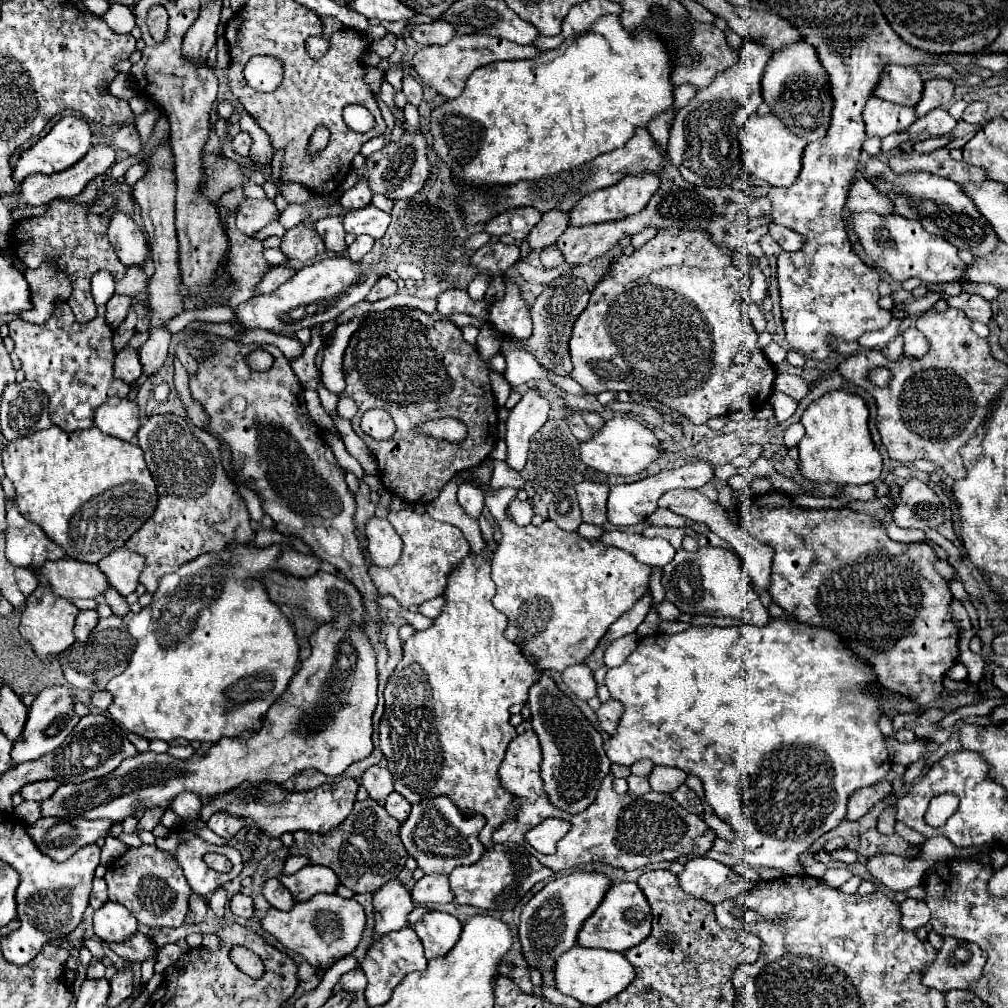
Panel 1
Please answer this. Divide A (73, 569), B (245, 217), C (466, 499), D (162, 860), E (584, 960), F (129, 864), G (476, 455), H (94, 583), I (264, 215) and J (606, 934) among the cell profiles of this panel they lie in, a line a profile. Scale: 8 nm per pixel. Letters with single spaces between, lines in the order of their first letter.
A H
B I
C
D F
E
G
J

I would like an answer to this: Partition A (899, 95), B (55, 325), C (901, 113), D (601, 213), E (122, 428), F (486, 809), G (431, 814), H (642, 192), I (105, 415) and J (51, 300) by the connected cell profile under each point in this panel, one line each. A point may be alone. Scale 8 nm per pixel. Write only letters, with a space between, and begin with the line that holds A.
A
B
C
D H
E I
F
G
J

